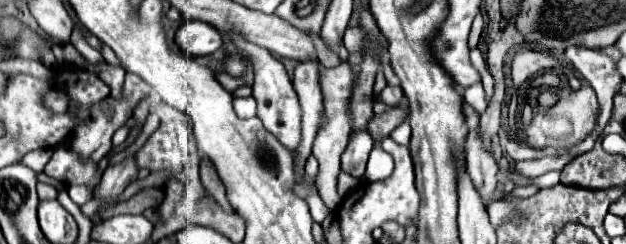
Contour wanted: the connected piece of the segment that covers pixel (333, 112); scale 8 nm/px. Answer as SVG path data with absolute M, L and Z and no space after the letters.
M348 62L340 64L338 68L320 68L320 88L324 94L324 106L326 106L326 122L322 130L318 130L318 136L312 146L312 154L320 162L320 172L316 176L316 186L318 192L324 200L324 204L334 210L340 204L340 196L336 192L336 178L340 174L340 154L348 146L348 132L350 132L350 110L348 110L348 100L350 100L350 86L354 82L354 74L350 74Z

